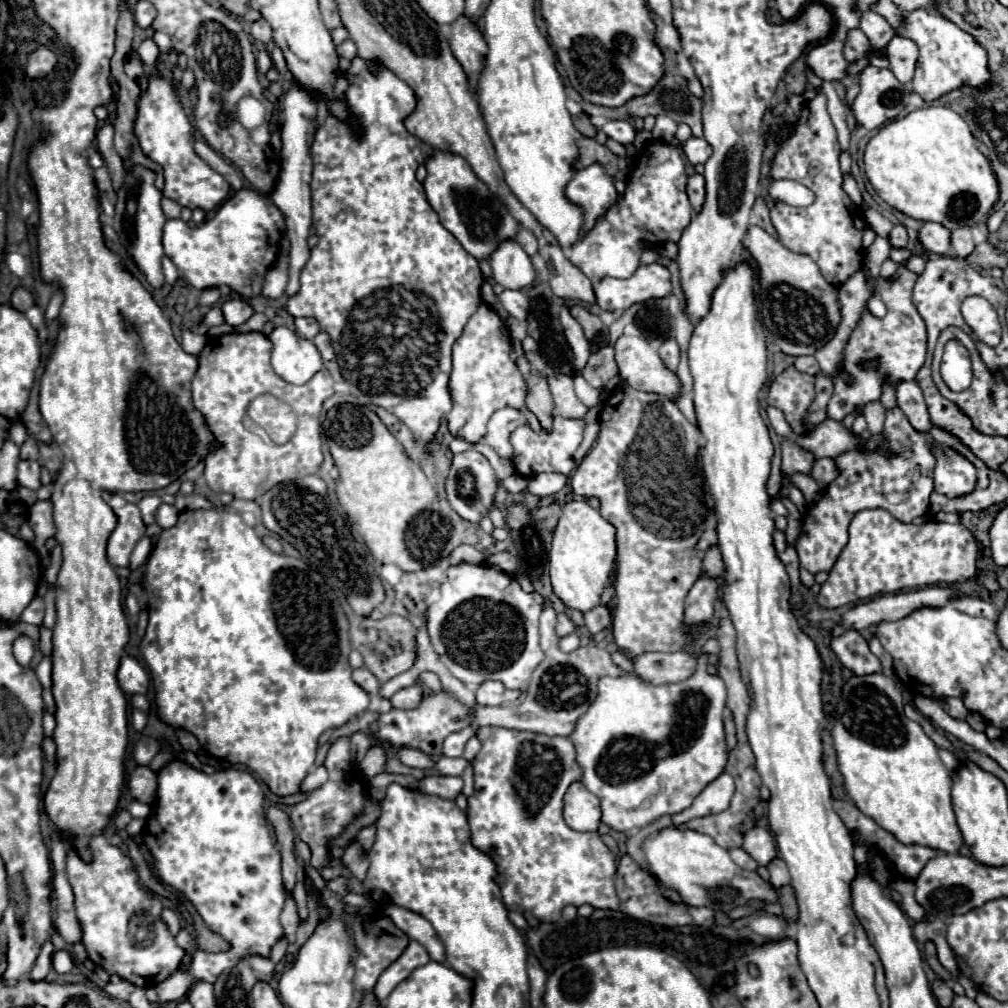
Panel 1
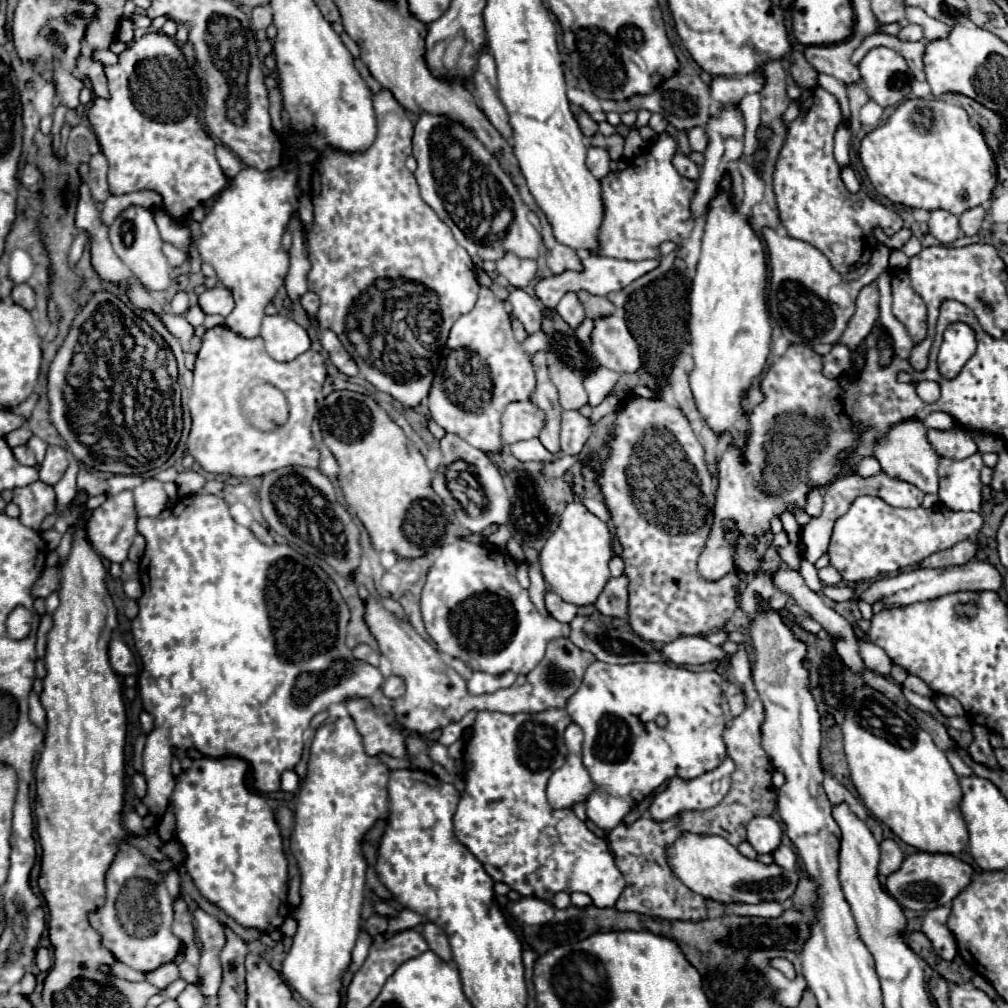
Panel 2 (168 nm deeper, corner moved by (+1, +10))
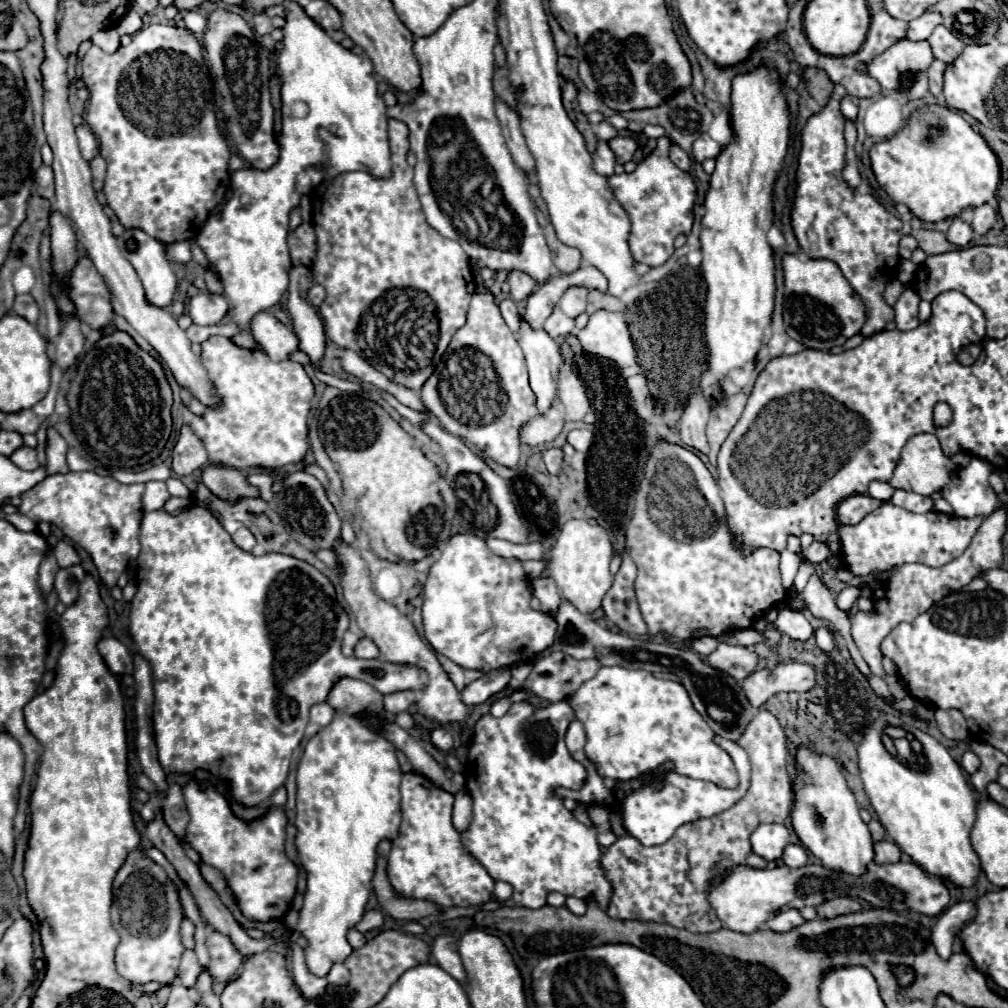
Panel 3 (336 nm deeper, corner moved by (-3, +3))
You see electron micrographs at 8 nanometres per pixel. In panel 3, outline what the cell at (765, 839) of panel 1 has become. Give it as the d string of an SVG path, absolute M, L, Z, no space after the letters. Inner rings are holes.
M758 825L750 837L750 843L756 855L766 861L776 861L790 843L790 833L784 825Z

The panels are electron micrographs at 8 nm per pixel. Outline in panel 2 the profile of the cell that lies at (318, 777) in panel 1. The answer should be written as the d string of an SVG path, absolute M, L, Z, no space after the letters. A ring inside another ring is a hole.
M288 770L282 774L282 790L284 792L296 792L298 786L300 786L300 776L294 772L294 770Z

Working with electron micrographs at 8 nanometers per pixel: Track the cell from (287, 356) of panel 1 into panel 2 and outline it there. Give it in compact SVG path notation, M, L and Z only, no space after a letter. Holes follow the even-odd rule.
M264 316L260 336L266 342L266 352L276 362L292 362L312 348L308 332L286 316Z

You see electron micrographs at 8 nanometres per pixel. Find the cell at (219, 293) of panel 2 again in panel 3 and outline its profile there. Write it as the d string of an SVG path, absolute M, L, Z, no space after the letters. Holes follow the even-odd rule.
M200 291L188 301L186 311L196 325L216 325L228 313L228 301L222 295Z

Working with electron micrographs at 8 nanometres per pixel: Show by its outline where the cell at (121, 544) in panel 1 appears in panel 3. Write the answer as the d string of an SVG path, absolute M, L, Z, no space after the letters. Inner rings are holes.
M94 471L56 473L44 477L32 489L22 493L22 505L18 511L36 523L46 521L56 525L70 541L84 547L90 553L102 583L112 589L116 579L124 573L128 561L136 559L140 553L138 533L144 515L142 495L142 483L124 485Z

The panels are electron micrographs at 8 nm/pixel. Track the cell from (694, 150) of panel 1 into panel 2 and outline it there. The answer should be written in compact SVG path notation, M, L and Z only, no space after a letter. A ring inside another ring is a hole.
M696 128L696 130L690 130L688 132L688 138L690 138L690 148L694 152L704 152L706 150L706 144L708 144L708 136L704 132L704 128Z

